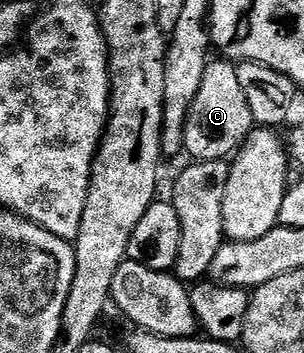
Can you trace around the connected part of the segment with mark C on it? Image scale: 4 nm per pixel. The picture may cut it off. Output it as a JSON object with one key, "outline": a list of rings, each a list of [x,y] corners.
{"outline":[[[226,59],[208,60],[201,87],[191,101],[183,132],[183,148],[192,162],[222,161],[238,150],[253,128],[254,121],[241,83],[237,83],[235,65]]]}

